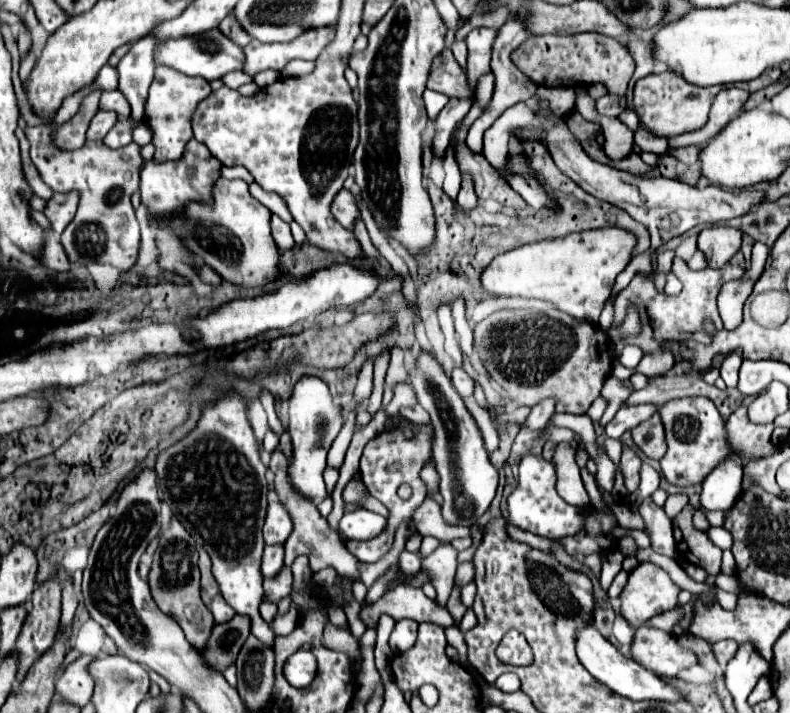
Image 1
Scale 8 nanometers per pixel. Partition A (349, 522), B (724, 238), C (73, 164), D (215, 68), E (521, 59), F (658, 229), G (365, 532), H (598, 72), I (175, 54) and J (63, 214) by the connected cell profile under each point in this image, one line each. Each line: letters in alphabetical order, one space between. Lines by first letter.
A G
B
C
D I
E H
F
J

